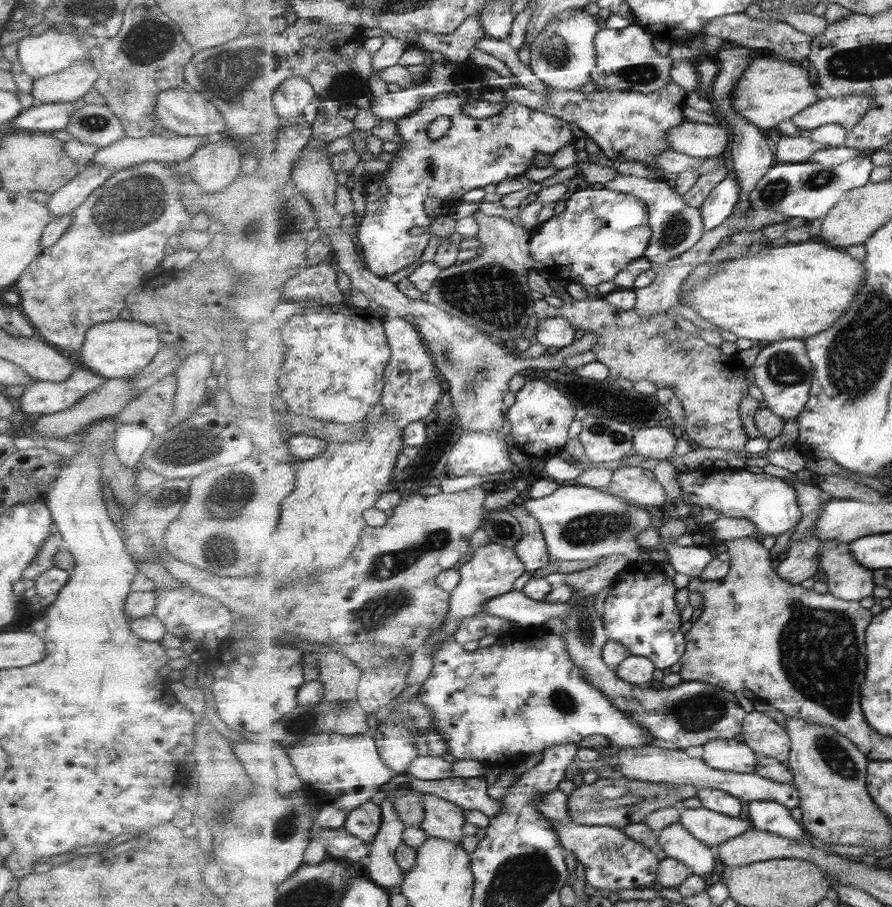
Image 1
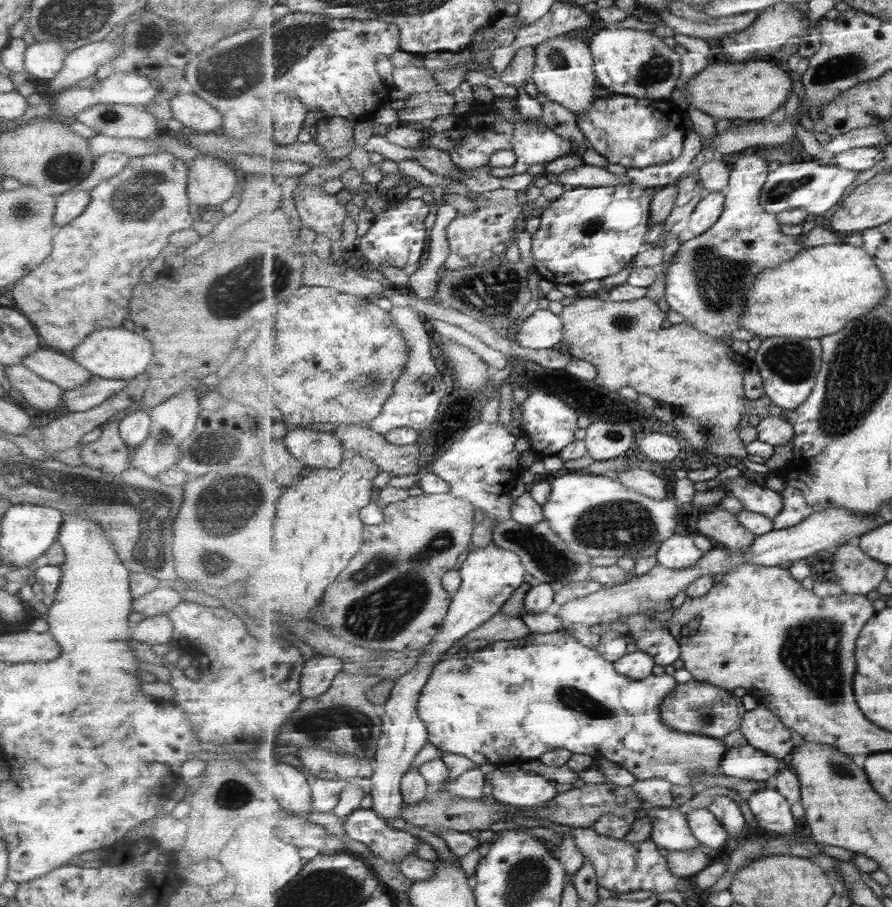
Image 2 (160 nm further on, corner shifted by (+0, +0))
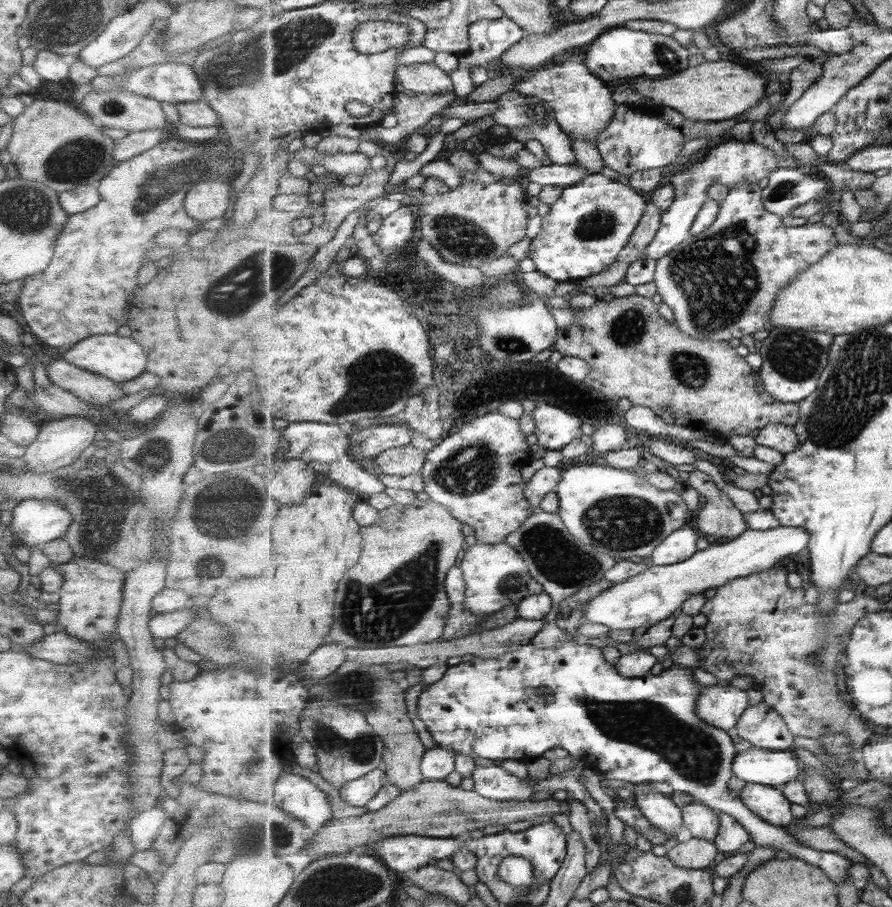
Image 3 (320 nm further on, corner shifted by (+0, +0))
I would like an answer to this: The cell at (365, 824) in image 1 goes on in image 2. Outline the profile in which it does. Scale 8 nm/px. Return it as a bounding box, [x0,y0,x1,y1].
[345,808,421,864]

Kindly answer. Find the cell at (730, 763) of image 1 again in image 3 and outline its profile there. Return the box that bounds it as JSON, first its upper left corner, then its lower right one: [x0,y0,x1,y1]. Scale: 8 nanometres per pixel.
[733,746,801,788]

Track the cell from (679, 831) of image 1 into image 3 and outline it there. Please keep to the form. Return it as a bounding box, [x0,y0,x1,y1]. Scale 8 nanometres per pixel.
[634,783,684,844]

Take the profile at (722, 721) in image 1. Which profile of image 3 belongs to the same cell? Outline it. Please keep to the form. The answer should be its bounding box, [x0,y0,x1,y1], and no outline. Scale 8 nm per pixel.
[697,684,748,731]

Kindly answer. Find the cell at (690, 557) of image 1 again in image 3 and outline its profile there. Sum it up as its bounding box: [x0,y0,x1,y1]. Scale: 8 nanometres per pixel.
[653,525,699,566]

